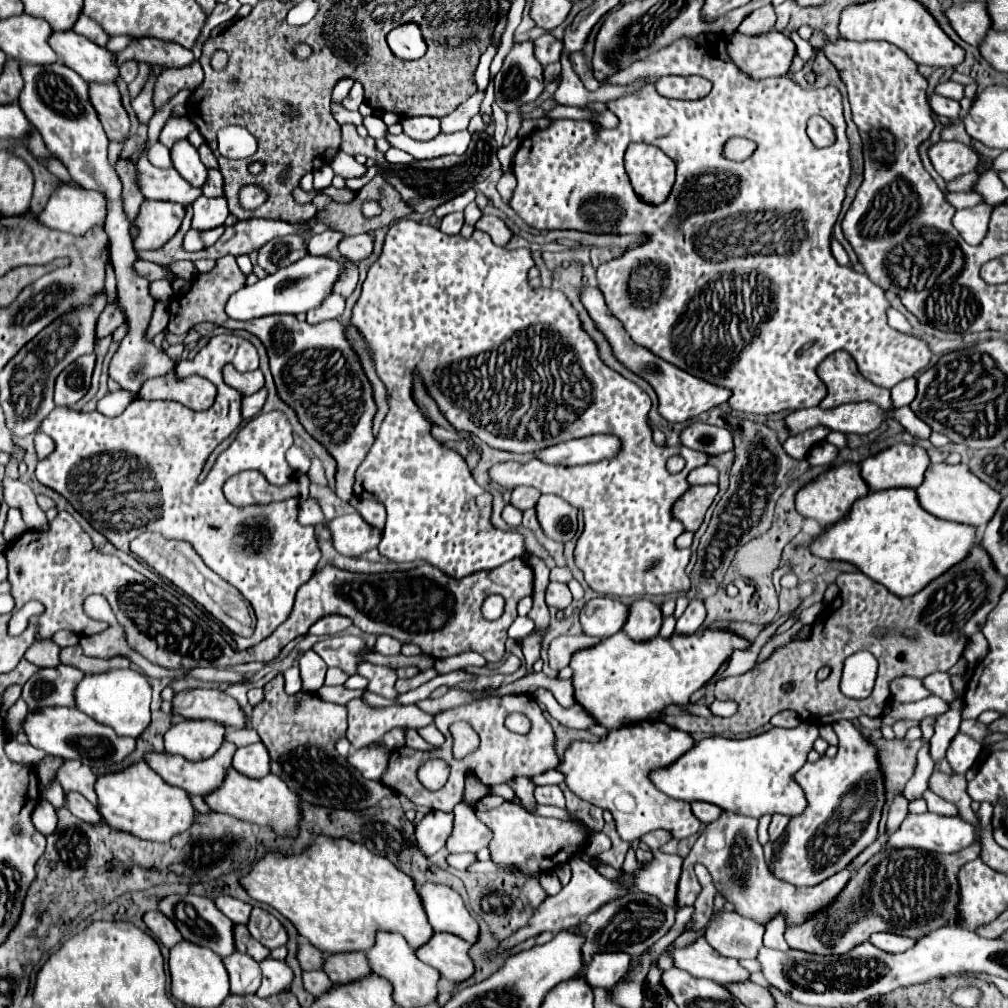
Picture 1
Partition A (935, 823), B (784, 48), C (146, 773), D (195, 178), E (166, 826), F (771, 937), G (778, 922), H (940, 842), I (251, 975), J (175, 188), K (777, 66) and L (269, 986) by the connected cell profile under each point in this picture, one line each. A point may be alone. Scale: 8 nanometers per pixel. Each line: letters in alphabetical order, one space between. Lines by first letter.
A H
B K
C E
D
F G
I
J
L

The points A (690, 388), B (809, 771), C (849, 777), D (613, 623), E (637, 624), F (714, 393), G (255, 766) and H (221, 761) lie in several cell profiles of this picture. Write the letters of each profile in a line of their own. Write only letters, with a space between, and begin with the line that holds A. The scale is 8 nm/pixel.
A F
B C
D
E
G
H

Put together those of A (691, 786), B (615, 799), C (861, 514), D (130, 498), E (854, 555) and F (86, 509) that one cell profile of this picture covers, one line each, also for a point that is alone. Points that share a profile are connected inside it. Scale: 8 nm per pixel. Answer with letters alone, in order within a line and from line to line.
A
B
C E
D F

